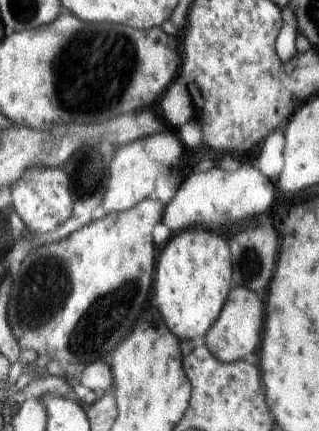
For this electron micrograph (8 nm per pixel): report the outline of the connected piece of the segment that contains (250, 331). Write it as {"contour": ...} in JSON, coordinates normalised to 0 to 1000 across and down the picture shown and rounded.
{"contour":[[[730,664],[702,701],[702,712],[646,773],[646,805],[690,842],[734,842],[790,833],[790,819],[803,814],[815,796],[815,735],[821,731],[821,703],[815,694],[781,671]]]}

